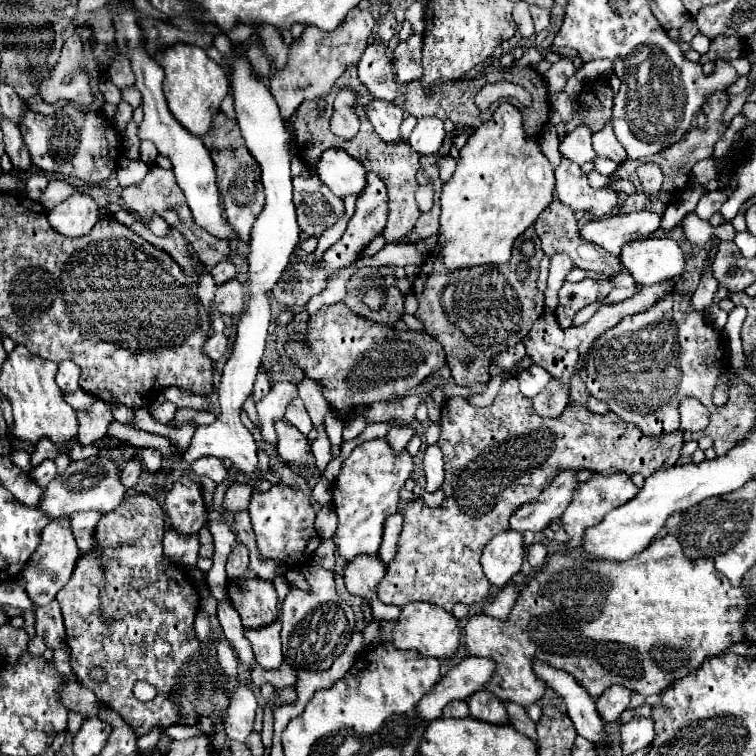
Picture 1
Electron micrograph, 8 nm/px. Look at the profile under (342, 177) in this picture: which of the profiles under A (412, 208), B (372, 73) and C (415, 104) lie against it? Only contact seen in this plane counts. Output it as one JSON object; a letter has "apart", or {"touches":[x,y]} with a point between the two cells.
{"A":{"touches":[361,162]},"B":"apart","C":"apart"}

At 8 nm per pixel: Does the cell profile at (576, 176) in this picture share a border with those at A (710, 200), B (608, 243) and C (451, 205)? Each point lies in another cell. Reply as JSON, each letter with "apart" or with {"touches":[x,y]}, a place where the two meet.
{"A":"apart","B":{"touches":[604,215]},"C":{"touches":[555,181]}}

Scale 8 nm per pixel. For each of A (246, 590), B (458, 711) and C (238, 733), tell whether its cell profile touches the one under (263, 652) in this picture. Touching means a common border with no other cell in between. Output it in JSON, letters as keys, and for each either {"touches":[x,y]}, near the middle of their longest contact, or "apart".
{"A":{"touches":[261,626]},"B":"apart","C":"apart"}

